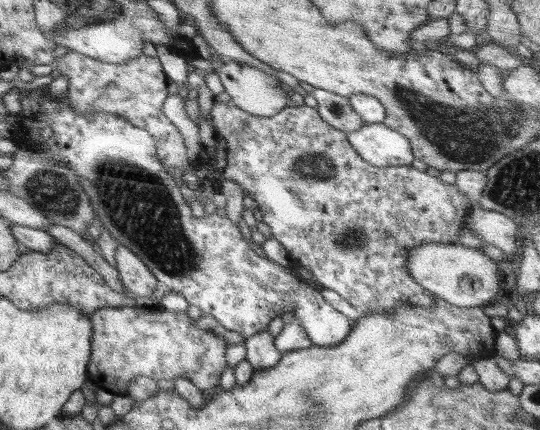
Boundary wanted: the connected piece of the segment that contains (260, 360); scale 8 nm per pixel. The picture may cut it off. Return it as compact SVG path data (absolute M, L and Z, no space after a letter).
M267 328L245 339L246 359L255 371L275 366L279 362L282 354L274 342L274 336Z

